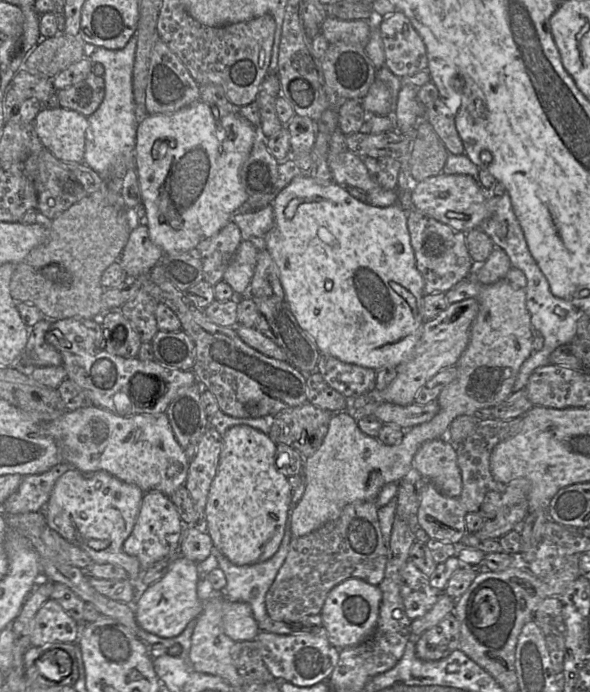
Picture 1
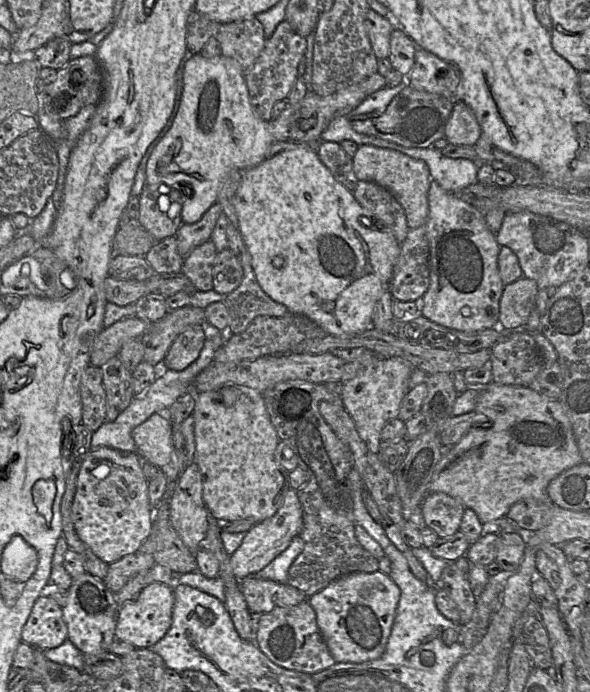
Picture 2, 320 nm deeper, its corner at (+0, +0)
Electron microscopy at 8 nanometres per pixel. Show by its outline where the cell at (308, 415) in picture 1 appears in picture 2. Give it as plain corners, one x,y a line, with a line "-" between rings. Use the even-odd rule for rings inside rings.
304,380
279,382
262,395
278,438
291,446
297,457
298,466
309,475
307,484
297,490
303,510
303,527
299,537
304,541
304,549
289,568
287,584
297,588
309,598
340,577
354,573
373,573
379,570
379,560
365,550
355,536
354,504
348,487
348,475
354,468
352,453
319,411
319,404
322,401
343,405
341,396
331,393
324,384

